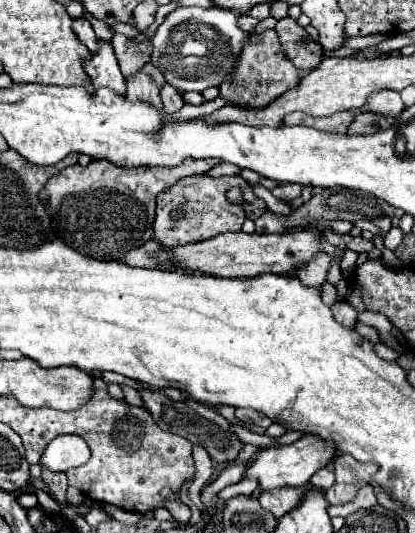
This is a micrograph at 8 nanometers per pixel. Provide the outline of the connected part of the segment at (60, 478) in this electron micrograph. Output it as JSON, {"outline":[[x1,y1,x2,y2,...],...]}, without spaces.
{"outline":[[42,467,42,479,48,483,48,487,54,491,56,501,66,501,66,473,62,471,50,471]]}

